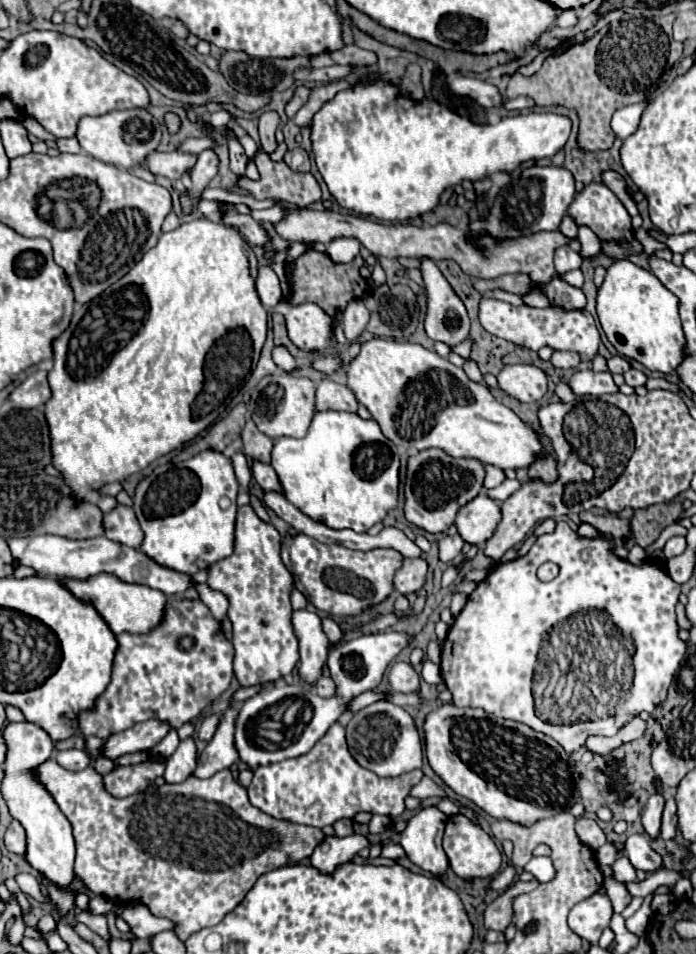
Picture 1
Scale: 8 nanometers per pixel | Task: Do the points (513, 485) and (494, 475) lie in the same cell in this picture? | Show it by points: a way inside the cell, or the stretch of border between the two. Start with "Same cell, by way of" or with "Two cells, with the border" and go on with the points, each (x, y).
Two cells, with the border (484, 490), (498, 487), (498, 485), (501, 485), (507, 479)

